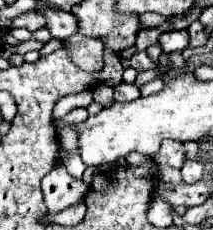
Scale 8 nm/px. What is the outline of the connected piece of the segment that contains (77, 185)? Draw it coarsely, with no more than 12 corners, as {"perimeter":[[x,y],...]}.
{"perimeter":[[61,165],[43,177],[47,211],[59,213],[89,191]]}

